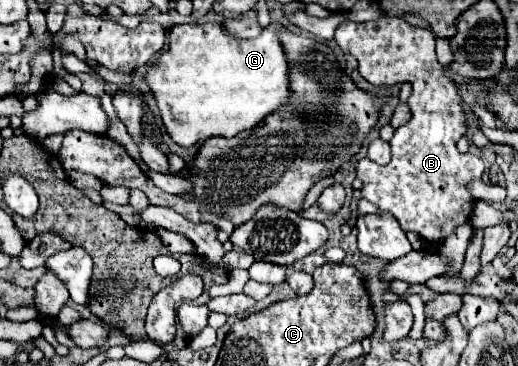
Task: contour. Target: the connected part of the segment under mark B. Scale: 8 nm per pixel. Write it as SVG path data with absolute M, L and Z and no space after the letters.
M382 16L372 22L340 24L334 40L338 42L338 46L342 48L344 54L352 54L358 60L358 72L370 84L380 86L384 82L410 82L414 88L412 96L408 98L412 118L406 124L402 124L400 128L396 128L394 136L390 140L390 146L392 146L390 164L380 166L376 162L370 162L368 158L358 160L356 176L364 184L360 190L362 198L372 202L378 208L378 212L392 214L404 232L416 232L424 242L434 244L434 246L442 244L458 226L468 222L472 208L474 208L474 196L470 194L468 182L482 178L484 162L482 162L482 158L476 158L472 154L460 154L456 150L456 142L466 134L464 112L460 106L462 98L458 96L454 80L442 72L442 64L436 60L434 34L428 30L410 26L402 18Z

